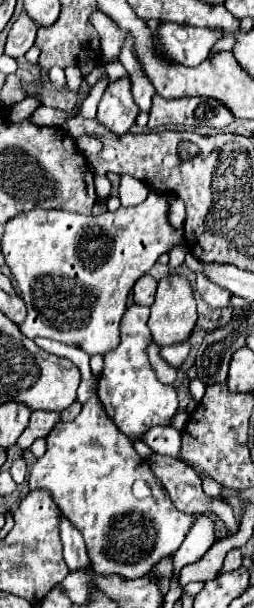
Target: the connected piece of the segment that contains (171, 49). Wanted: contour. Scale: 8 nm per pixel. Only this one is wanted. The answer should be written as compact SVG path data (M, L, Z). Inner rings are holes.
M161 23L157 29L161 51L175 63L183 65L199 65L207 59L211 47L223 37L217 31L205 31L195 27L185 27L177 23Z

